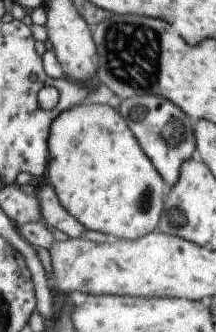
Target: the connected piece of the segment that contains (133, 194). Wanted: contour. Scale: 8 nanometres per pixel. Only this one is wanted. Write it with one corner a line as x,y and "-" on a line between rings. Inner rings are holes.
89,103
63,112
50,129
50,163
46,180
55,188
58,198
88,230
124,240
137,240
158,225
159,211
165,210
163,195
168,192
149,158
139,147
123,118
111,105

